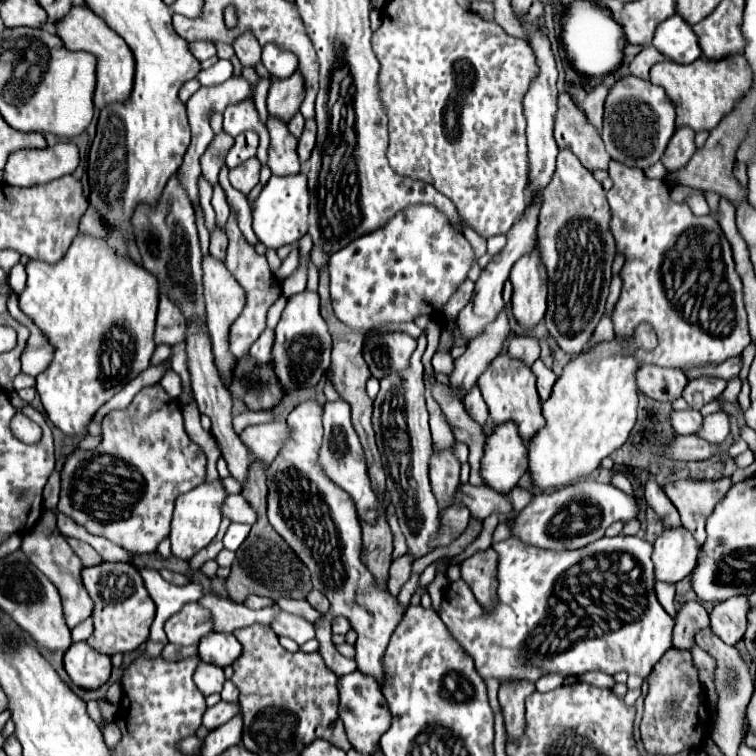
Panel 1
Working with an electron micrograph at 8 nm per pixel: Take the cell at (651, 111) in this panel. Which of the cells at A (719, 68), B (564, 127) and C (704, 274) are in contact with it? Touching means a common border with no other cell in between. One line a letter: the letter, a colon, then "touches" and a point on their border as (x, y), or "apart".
A: touches (668, 98)
B: touches (605, 147)
C: touches (626, 164)

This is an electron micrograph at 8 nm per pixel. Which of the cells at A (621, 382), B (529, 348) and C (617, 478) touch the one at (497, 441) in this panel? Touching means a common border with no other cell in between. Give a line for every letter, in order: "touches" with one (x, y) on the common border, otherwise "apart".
A: touches (527, 456)
B: apart
C: apart

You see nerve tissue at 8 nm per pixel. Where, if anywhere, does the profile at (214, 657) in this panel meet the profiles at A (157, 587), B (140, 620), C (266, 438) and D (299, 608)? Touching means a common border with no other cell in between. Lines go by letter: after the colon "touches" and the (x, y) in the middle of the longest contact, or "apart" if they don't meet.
A: apart
B: apart
C: apart
D: apart

